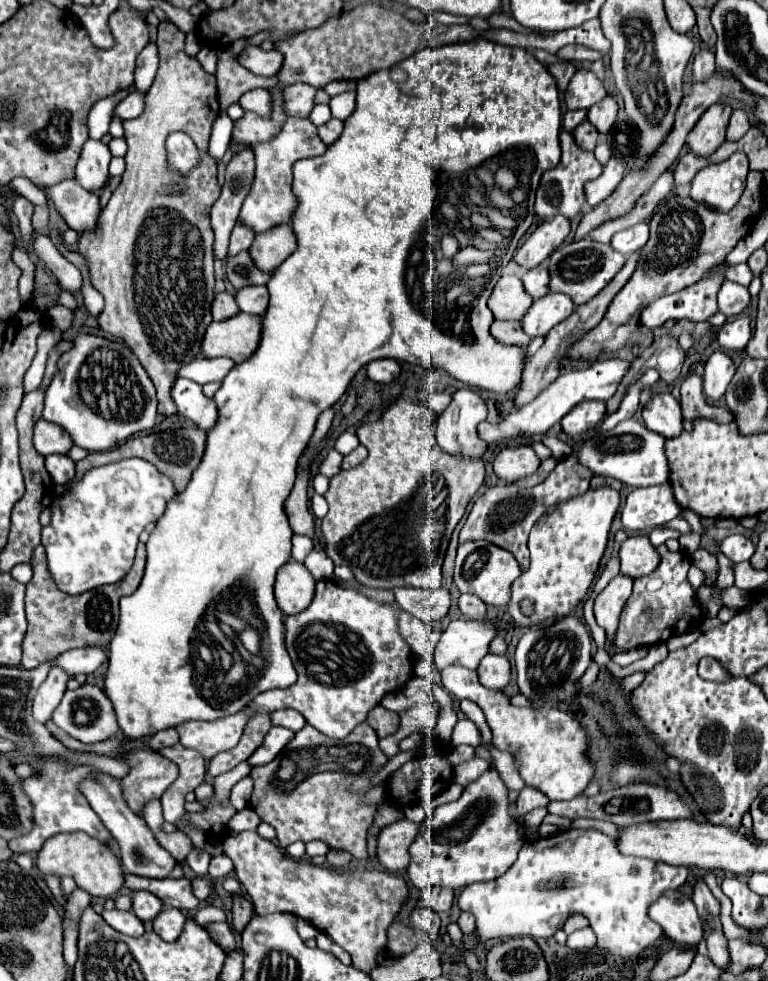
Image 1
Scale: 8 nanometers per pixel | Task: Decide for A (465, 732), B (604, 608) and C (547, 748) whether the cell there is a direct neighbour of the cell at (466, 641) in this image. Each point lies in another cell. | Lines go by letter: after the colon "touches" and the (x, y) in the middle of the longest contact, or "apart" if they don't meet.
A: apart
B: apart
C: touches (459, 666)

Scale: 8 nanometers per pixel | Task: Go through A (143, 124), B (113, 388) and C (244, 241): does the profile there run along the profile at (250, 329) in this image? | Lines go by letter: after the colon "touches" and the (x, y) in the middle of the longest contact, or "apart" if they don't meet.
A: touches (203, 337)
B: apart
C: apart

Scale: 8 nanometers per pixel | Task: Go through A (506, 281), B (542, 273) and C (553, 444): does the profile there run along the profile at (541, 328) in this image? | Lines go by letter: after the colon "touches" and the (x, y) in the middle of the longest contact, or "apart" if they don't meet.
A: touches (527, 310)
B: touches (542, 296)
C: apart

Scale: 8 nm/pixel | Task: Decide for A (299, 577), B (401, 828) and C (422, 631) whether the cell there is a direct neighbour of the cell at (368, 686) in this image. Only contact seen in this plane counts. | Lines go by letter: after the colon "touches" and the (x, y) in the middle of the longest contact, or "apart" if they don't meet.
A: touches (309, 603)
B: apart
C: touches (401, 633)

